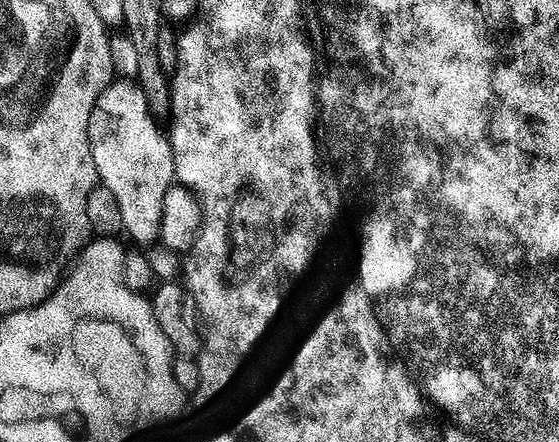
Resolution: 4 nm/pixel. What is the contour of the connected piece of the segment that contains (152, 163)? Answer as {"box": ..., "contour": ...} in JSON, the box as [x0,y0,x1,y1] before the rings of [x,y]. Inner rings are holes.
{"box":[87,79,175,246],"contour":[[[112,79],[105,90],[95,99],[93,110],[89,114],[87,133],[89,134],[89,150],[93,154],[93,166],[99,175],[98,183],[108,188],[117,198],[117,206],[121,210],[123,232],[135,246],[151,246],[159,240],[161,226],[161,202],[163,189],[175,180],[175,163],[171,153],[170,139],[155,128],[156,121],[147,110],[147,101],[134,79]]]}

